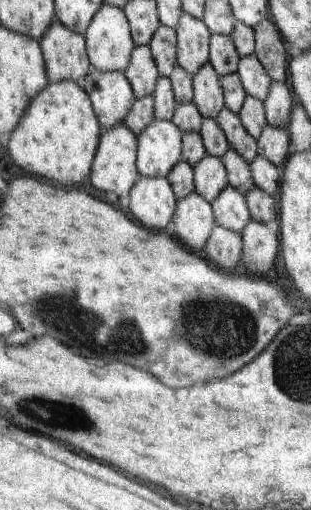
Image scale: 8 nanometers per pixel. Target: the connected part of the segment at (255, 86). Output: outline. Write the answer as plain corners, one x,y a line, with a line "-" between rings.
254,54
239,56
235,73
239,75
240,82
243,83
245,94
262,101
271,80
265,74
257,57

